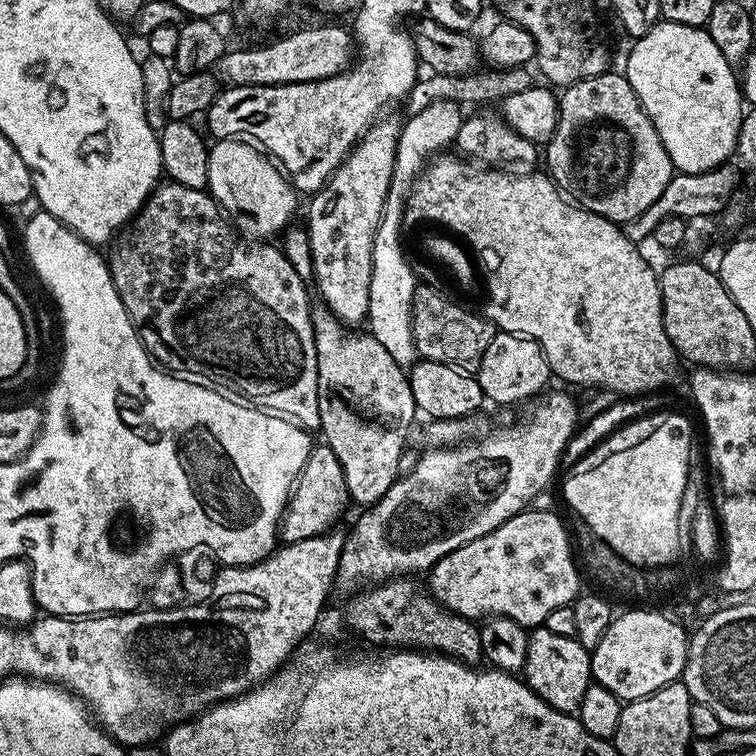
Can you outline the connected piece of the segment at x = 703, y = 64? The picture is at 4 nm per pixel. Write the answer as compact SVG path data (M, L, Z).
M664 20L653 24L652 29L644 36L639 37L633 44L636 45L633 46L632 53L628 56L626 75L634 94L639 98L641 106L646 110L654 130L658 130L658 138L662 138L662 146L666 146L666 154L670 154L673 169L676 172L685 172L686 174L698 174L699 172L708 172L711 168L719 168L721 164L731 161L736 150L740 123L744 120L746 105L740 94L740 81L737 73L734 71L733 65L728 64L726 58L722 58L722 50L718 50L718 46L714 46L714 38L710 38L710 34L704 28L682 26Z

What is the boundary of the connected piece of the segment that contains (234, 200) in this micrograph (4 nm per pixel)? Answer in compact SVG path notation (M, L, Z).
M240 138L216 140L209 147L208 156L207 191L215 198L226 213L231 227L241 237L252 242L264 242L276 238L272 236L279 237L293 223L291 220L296 212L297 189L259 147Z

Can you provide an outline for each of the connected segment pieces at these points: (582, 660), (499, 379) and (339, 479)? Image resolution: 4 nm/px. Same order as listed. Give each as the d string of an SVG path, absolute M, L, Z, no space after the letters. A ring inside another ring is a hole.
M537 626L528 633L522 679L554 710L575 713L582 702L582 694L586 694L588 685L593 683L591 651L582 647L575 636L554 634L554 630Z
M497 331L492 335L490 346L486 346L486 354L482 354L482 362L474 375L485 401L493 400L496 404L516 404L519 400L526 399L531 392L539 393L547 389L548 380L550 381L546 354L538 342L514 332Z
M315 445L293 485L288 504L280 518L279 539L285 543L292 543L320 536L335 525L333 523L348 503L345 475L342 474L337 456L327 445Z

